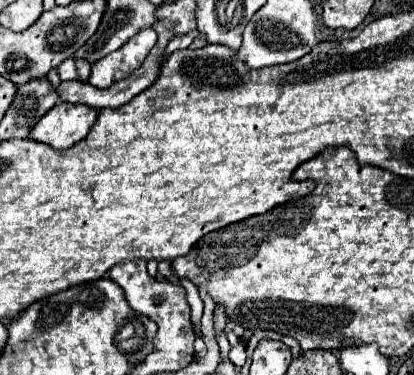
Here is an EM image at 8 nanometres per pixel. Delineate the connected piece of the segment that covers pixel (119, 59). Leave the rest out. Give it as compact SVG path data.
M152 28L140 30L140 34L136 34L136 38L130 38L120 50L98 60L92 66L92 74L90 74L88 82L96 88L108 88L114 82L130 76L130 72L140 68L140 64L146 60L146 56L148 56L150 48L154 48L156 40L158 40L158 36Z

